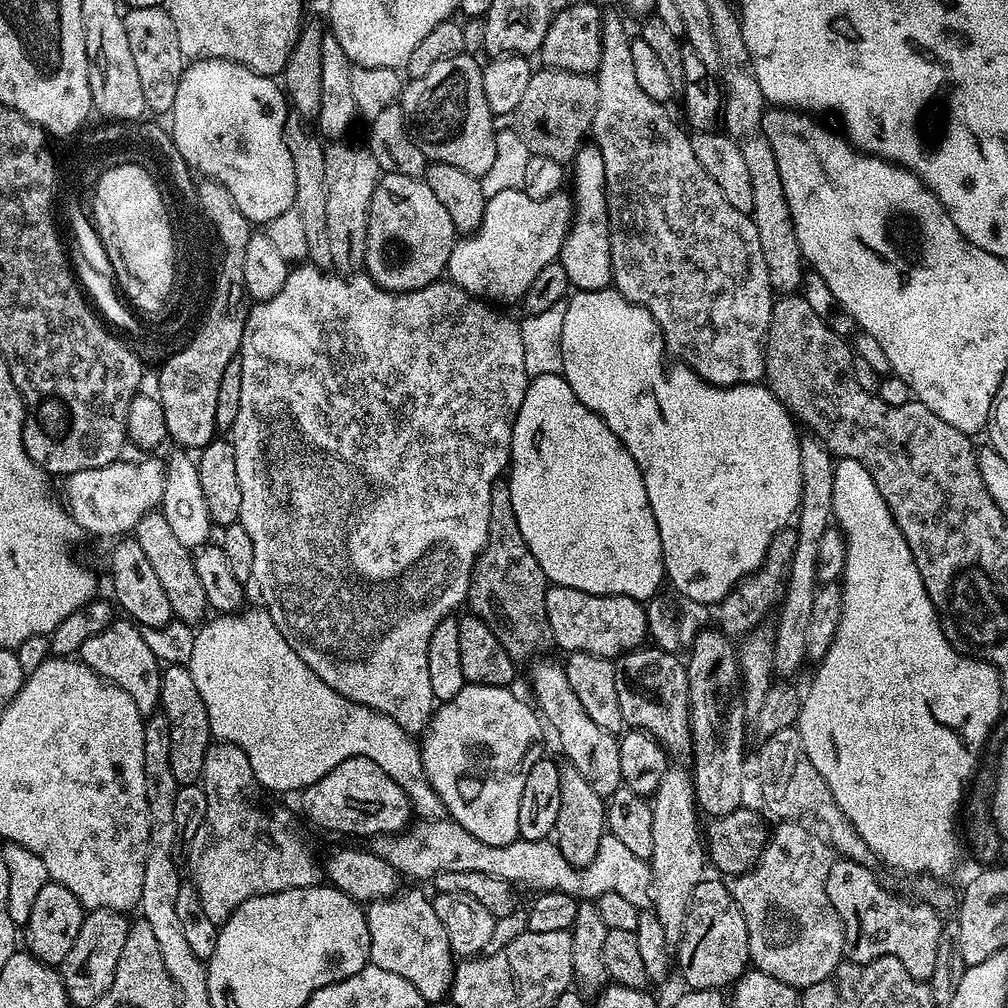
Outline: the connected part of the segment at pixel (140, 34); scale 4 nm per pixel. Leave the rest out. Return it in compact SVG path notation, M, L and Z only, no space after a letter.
M167 7L128 8L123 13L126 39L130 42L130 55L138 69L145 109L151 112L171 113L174 94L178 94L180 75L186 67L186 57L178 46L178 34Z

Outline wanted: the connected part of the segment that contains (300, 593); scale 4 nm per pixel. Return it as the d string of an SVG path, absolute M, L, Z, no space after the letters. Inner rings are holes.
M311 262L301 263L293 267L288 273L286 282L278 294L268 300L253 303L248 310L245 320L245 329L242 331L242 340L238 359L242 366L242 398L238 405L238 418L234 418L234 426L230 429L230 439L234 446L235 464L238 466L238 487L242 489L242 510L240 511L239 524L250 534L250 542L254 542L254 570L252 580L264 599L263 607L274 626L286 638L286 642L300 655L301 661L307 664L324 684L329 684L345 700L353 704L362 704L371 708L381 716L388 716L395 720L396 725L409 734L423 733L434 711L434 697L430 690L430 670L428 669L428 647L430 638L440 620L445 619L459 604L463 605L468 599L468 583L472 577L472 568L476 565L476 558L484 549L488 537L488 523L492 513L494 491L492 487L496 479L505 475L510 464L512 454L512 431L518 410L522 406L522 398L528 389L529 374L522 358L522 334L519 323L500 312L495 312L495 307L489 306L483 299L477 298L456 287L451 282L437 282L428 284L413 292L387 292L379 288L363 271L357 270L351 274L341 274L336 270L325 270L316 267Z

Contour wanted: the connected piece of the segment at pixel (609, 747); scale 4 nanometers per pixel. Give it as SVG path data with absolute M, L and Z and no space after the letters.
M537 659L532 668L532 696L535 707L543 723L552 727L560 748L565 752L567 763L573 764L594 786L599 796L609 798L622 787L620 775L622 766L618 766L618 740L611 732L602 730L578 702L578 694L570 690L570 678L566 678L563 663L551 664L548 660Z

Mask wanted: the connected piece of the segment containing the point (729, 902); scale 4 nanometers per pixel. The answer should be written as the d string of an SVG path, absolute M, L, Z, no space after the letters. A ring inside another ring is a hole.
M705 878L694 886L694 894L686 902L688 913L680 932L680 949L676 956L674 952L675 963L676 960L680 963L681 978L688 983L689 989L697 992L727 989L750 968L746 918L732 897L731 887L720 880Z

